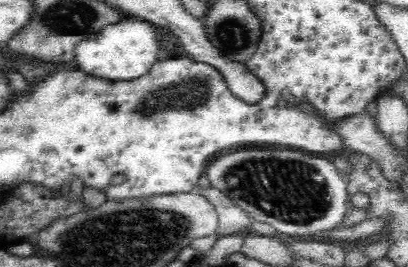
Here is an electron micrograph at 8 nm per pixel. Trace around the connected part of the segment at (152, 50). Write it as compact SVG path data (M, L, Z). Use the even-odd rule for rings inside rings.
M127 20L127 22L109 24L103 30L99 30L97 36L77 42L73 48L73 59L69 67L111 82L130 81L131 78L143 76L151 68L151 64L157 62L158 50L159 45L151 24L139 20Z

